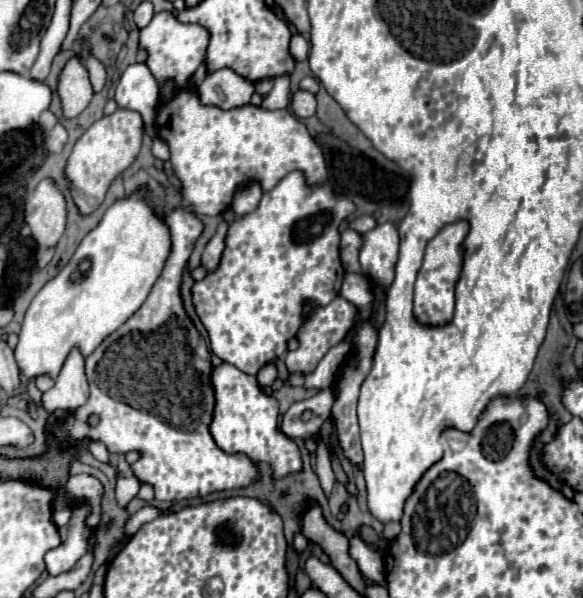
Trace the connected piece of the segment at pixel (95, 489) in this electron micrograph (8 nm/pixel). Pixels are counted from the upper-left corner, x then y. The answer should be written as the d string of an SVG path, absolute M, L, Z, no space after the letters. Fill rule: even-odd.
M73 475L67 481L67 495L75 499L85 499L93 507L93 513L89 515L91 527L97 527L101 521L101 493L103 485L91 475Z

